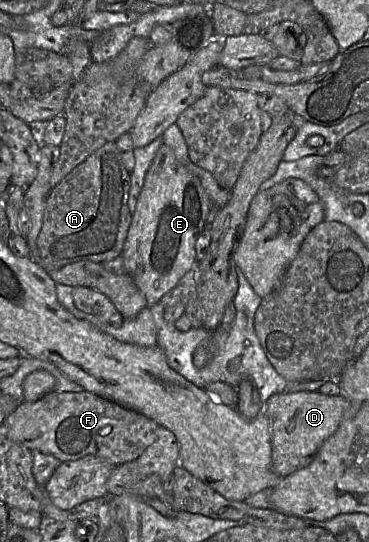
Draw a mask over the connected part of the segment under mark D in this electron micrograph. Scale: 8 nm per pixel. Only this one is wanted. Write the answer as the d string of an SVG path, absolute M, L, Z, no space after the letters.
M299 391L270 396L262 413L269 423L273 472L285 477L308 466L324 441L337 430L346 408L347 402L340 394L326 396L318 391Z

